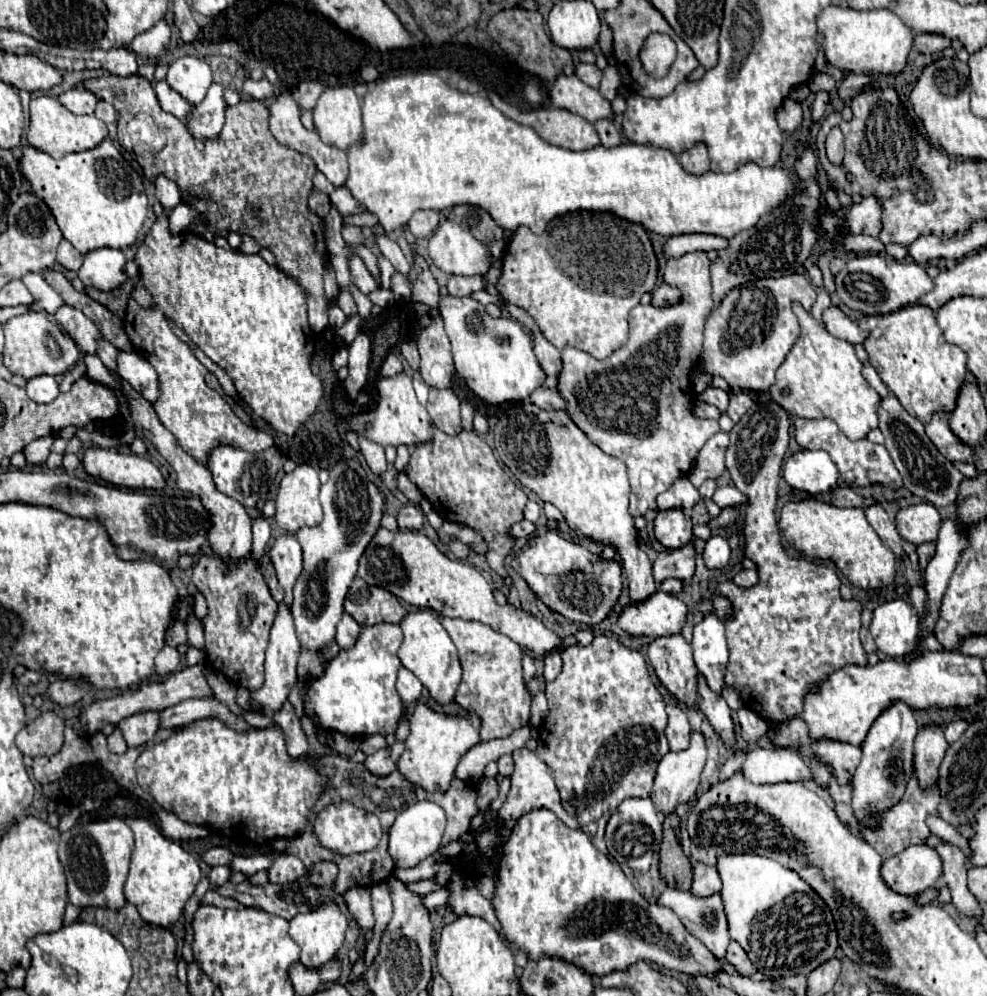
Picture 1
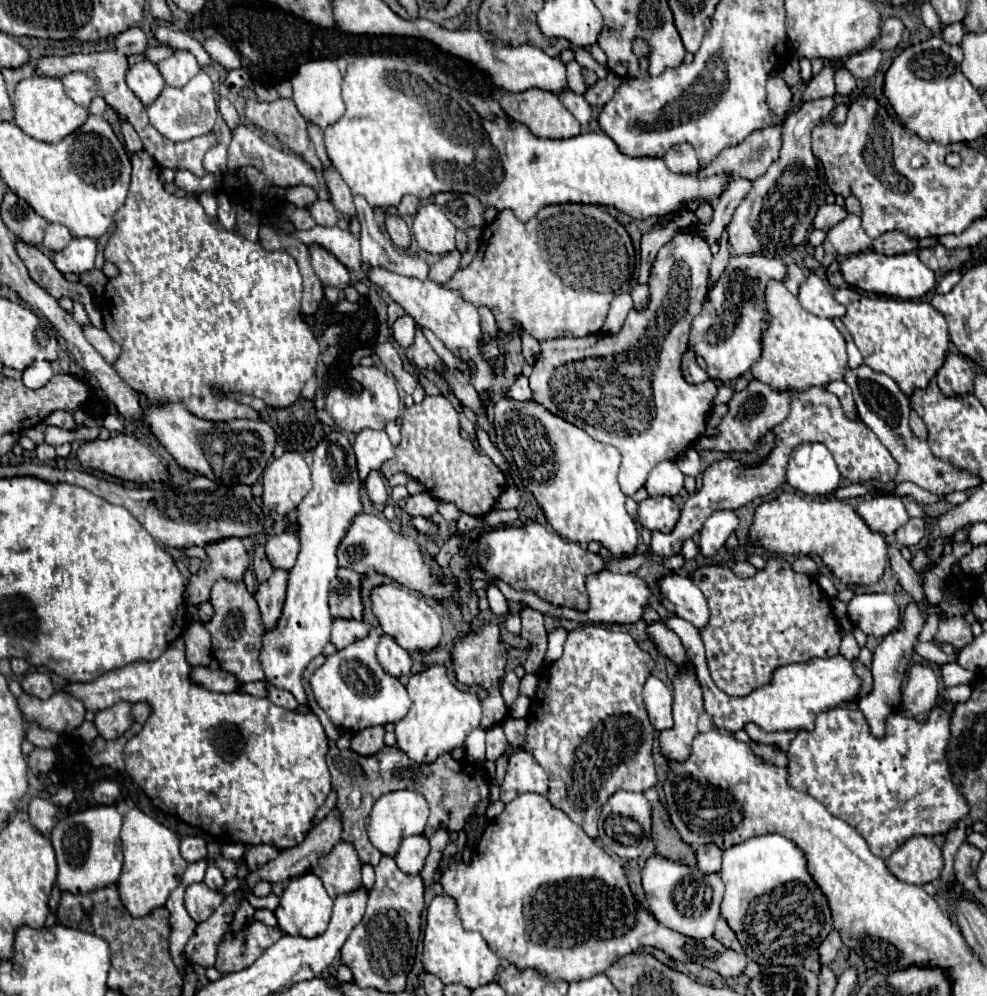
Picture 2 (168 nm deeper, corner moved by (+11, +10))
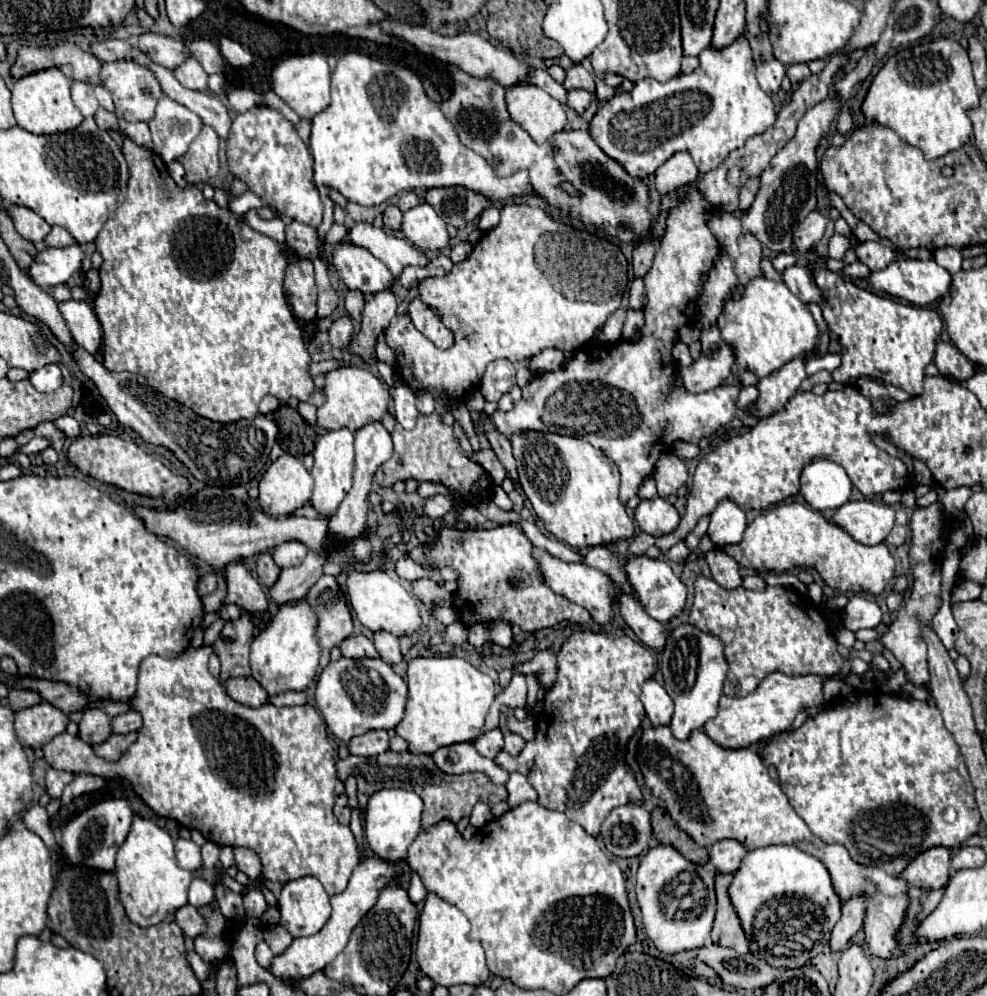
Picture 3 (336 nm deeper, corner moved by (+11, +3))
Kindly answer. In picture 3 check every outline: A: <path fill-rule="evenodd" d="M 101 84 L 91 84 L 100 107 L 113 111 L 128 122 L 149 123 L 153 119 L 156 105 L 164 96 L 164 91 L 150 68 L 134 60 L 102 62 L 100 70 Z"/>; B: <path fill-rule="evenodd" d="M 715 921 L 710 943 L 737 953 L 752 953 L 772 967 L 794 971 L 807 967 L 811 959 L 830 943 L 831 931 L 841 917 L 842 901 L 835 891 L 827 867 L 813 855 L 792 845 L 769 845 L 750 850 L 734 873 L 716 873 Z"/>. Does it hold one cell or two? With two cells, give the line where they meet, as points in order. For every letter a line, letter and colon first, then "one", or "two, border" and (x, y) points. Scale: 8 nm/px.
A: two, border (101, 84), (111, 95), (114, 111)
B: two, border (735, 872), (727, 892), (744, 931), (750, 952)

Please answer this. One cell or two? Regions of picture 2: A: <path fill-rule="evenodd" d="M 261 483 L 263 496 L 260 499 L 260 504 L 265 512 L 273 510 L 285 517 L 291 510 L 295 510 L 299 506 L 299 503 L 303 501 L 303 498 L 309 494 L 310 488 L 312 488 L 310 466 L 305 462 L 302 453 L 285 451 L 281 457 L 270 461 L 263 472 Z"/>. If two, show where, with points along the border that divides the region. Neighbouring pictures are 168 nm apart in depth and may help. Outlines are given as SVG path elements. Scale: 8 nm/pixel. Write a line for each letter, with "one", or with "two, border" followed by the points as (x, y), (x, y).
A: one

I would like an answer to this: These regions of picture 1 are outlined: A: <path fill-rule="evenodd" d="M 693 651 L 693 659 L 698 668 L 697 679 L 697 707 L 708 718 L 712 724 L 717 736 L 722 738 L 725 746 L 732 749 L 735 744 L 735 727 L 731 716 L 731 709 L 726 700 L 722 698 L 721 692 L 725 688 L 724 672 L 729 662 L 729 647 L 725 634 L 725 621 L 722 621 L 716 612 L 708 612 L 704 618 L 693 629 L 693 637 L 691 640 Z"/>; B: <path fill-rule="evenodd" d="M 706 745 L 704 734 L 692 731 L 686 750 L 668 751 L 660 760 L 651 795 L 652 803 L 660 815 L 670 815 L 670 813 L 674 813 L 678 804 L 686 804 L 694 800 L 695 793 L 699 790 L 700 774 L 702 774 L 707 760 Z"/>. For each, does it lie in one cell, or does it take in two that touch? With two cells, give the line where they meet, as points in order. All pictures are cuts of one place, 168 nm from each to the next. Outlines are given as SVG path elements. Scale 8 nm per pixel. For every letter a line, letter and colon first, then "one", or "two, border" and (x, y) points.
A: two, border (699, 674), (703, 675), (710, 688), (720, 693)
B: one

